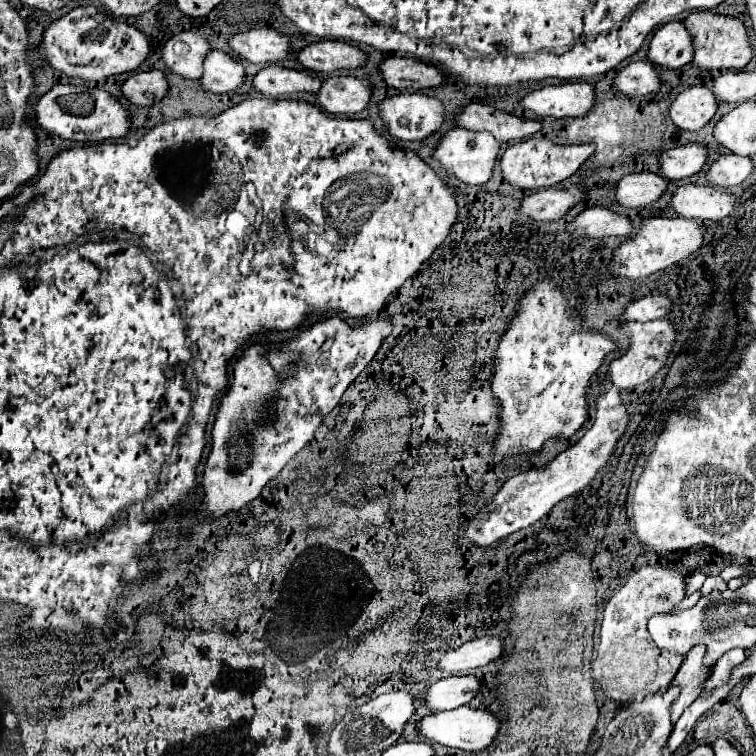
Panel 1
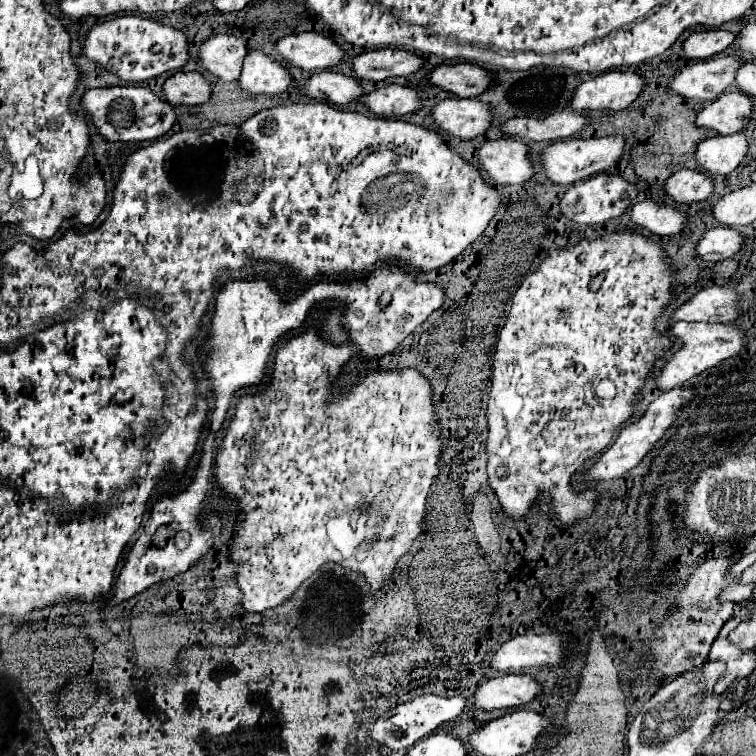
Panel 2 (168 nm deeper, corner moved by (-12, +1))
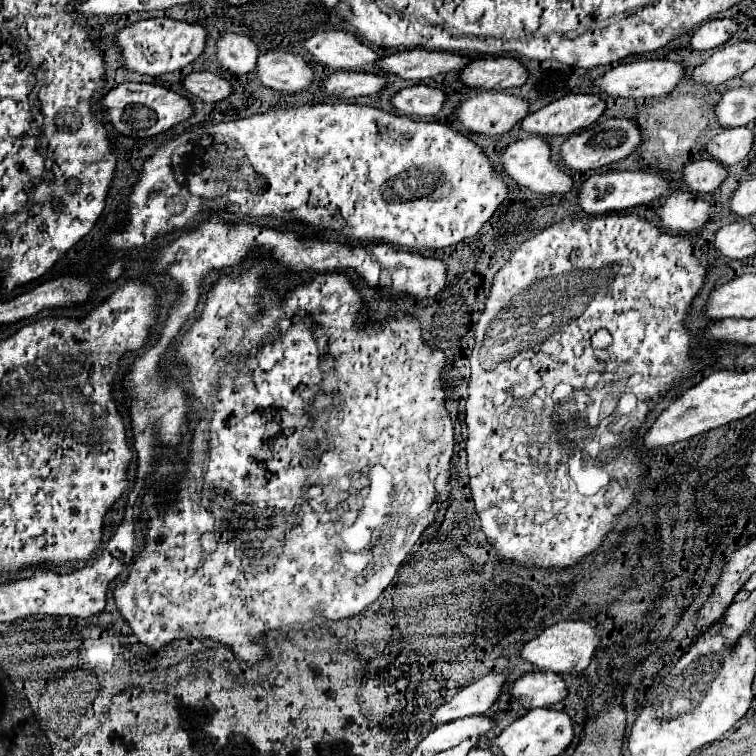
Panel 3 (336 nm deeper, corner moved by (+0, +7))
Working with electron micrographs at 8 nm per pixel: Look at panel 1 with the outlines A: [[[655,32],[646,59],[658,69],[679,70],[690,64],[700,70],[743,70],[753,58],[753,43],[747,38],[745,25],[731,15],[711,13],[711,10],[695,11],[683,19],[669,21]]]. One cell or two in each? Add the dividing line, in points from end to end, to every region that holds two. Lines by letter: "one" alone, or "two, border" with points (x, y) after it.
A: two, border (681, 19), (680, 22), (691, 37), (692, 56), (689, 63)

